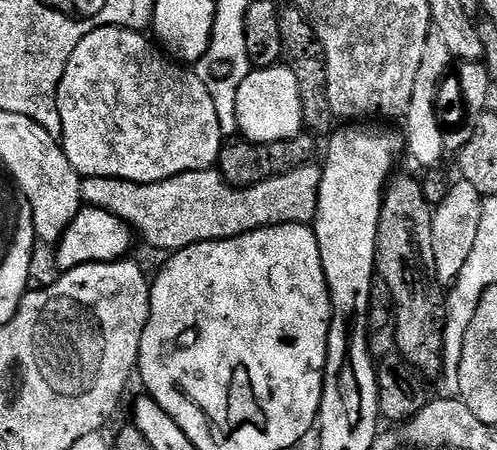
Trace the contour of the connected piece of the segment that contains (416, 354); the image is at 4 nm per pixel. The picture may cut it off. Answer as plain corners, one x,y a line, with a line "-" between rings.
397,172
384,191
378,219
376,271
388,284
387,296
396,314
396,349
399,356
425,378
439,378
444,367
444,328
446,327
446,289
436,276
432,242
433,206
426,203
419,180

